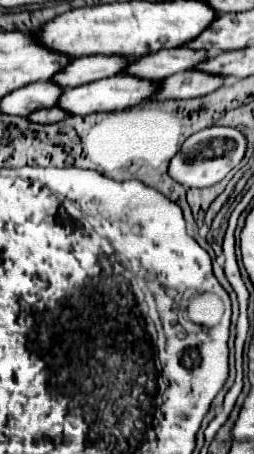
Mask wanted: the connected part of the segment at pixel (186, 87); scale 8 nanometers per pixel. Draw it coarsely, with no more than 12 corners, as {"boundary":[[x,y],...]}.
{"boundary":[[188,70],[160,80],[156,100],[198,98],[222,76]]}

